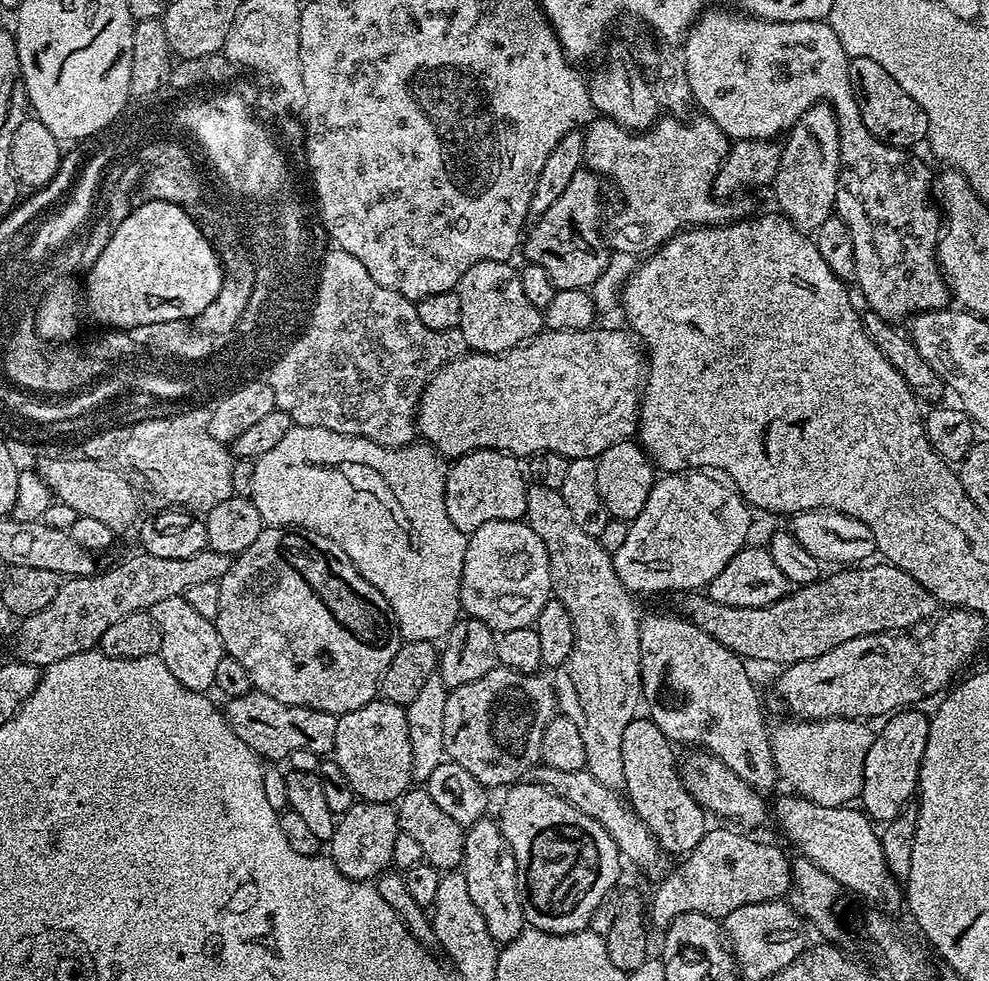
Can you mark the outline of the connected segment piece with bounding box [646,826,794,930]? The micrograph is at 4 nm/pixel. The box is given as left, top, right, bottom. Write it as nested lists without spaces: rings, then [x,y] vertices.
[[[720,826],[724,828],[709,827],[704,833],[702,842],[694,846],[694,850],[679,861],[680,868],[673,867],[659,881],[660,884],[650,896],[650,907],[647,909],[646,916],[650,921],[651,927],[657,930],[663,930],[670,926],[678,914],[693,912],[694,914],[706,914],[722,918],[730,914],[730,910],[738,910],[738,906],[750,906],[754,902],[770,902],[787,897],[787,892],[793,887],[792,879],[792,860],[780,848],[775,848],[772,844],[763,844],[760,840],[751,840],[743,831],[731,832],[731,827]]]

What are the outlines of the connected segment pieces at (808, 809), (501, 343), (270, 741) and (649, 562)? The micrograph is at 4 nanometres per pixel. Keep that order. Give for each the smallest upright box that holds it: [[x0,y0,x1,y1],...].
[[776,794,905,909],[454,260,544,352],[226,690,337,761],[613,470,753,594]]

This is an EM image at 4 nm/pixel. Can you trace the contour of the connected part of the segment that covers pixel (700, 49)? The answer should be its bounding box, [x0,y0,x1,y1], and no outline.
[682,10,950,322]

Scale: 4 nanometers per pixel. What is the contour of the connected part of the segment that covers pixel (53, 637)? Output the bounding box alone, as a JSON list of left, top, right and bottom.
[15,550,233,670]

